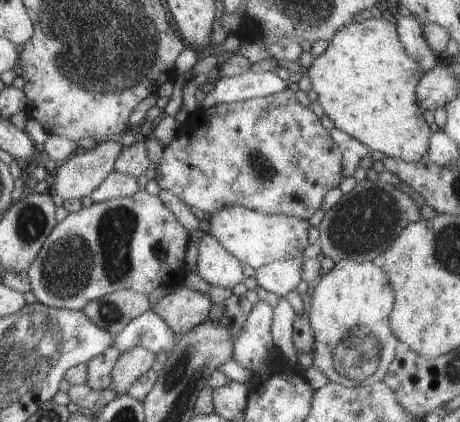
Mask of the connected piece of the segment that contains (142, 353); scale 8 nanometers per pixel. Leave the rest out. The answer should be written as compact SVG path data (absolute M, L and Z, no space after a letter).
M135 346L120 352L113 369L111 369L111 389L117 396L126 393L135 378L150 369L155 354L144 347Z

